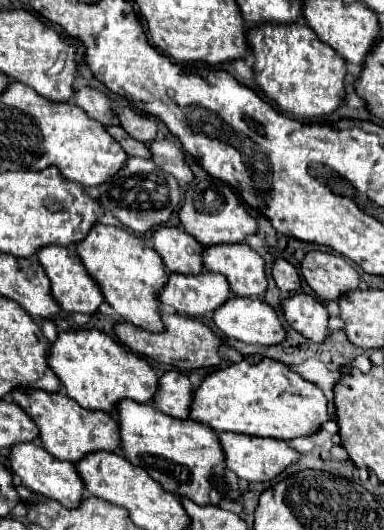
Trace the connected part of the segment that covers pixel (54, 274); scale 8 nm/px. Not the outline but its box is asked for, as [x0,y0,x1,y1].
[38,246,104,314]

